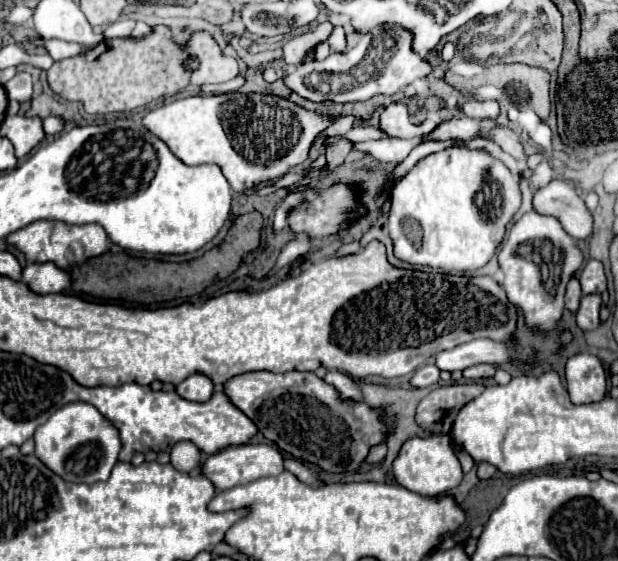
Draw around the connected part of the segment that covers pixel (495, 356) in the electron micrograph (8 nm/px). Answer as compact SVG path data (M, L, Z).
M476 338L470 342L464 342L452 350L438 352L434 358L434 364L440 370L464 370L474 364L492 364L498 366L510 358L510 348L506 344L488 340L488 338Z

